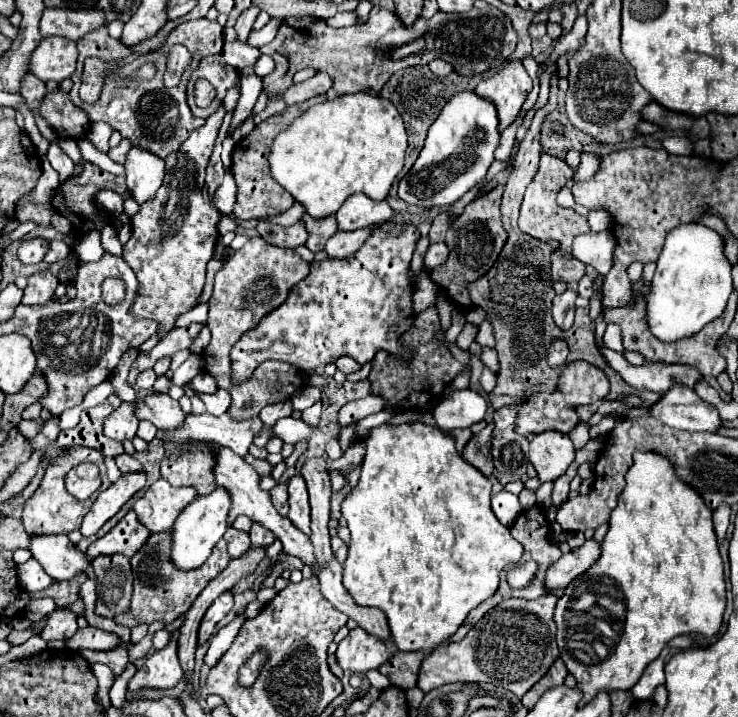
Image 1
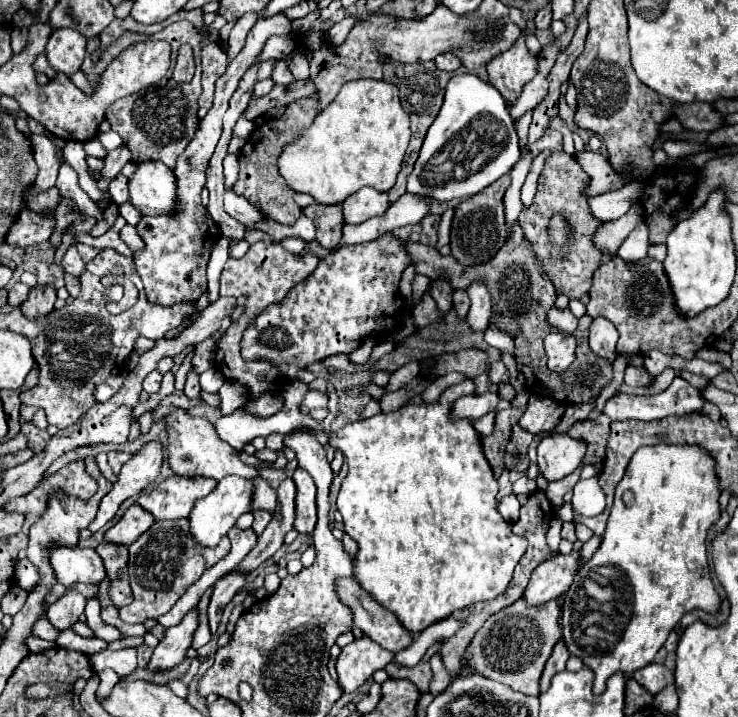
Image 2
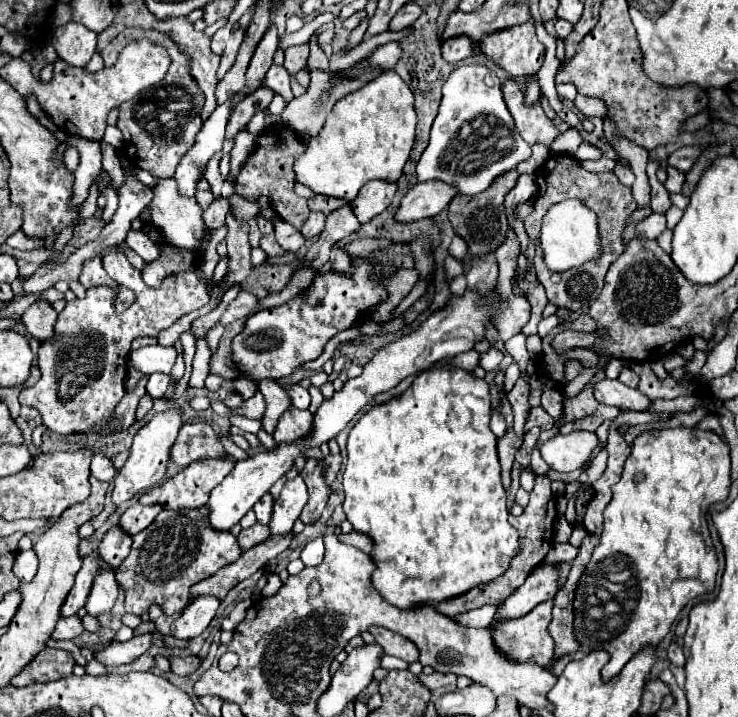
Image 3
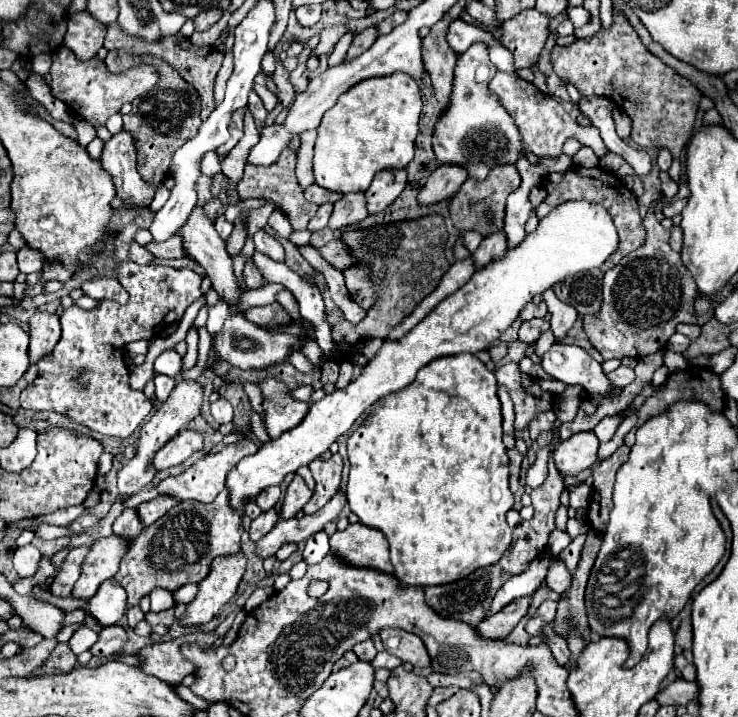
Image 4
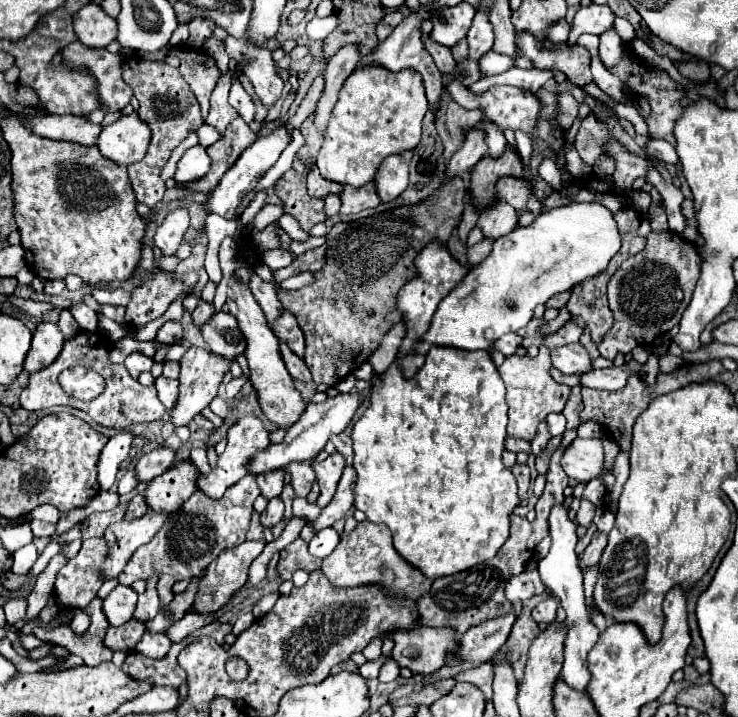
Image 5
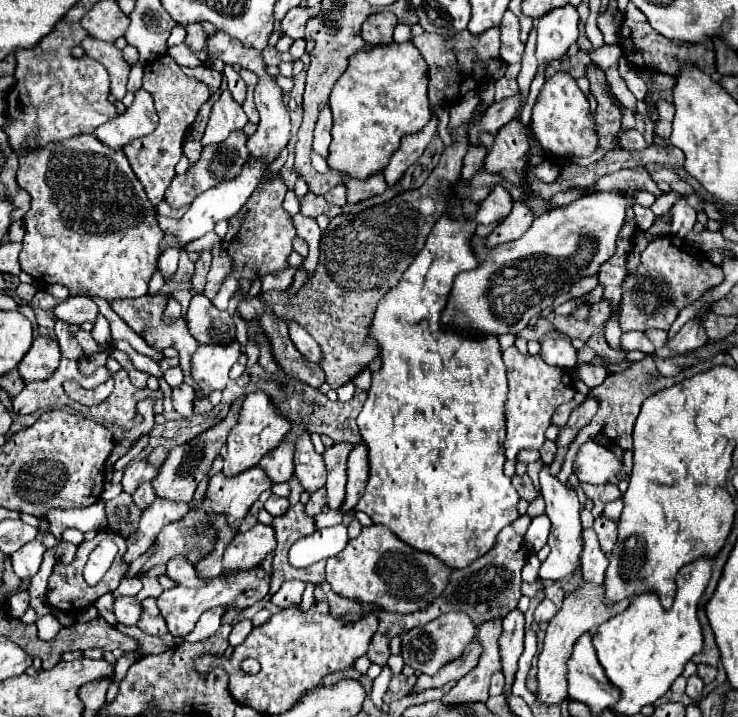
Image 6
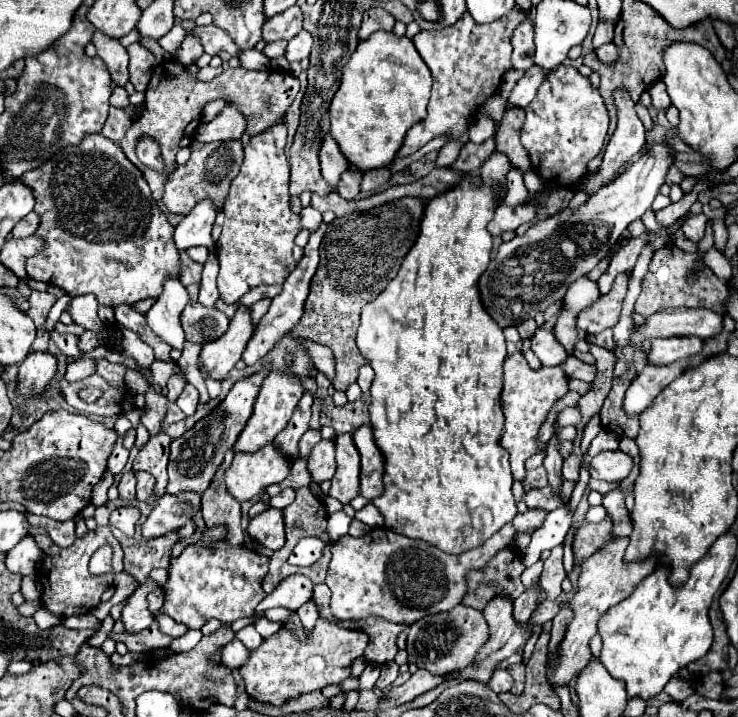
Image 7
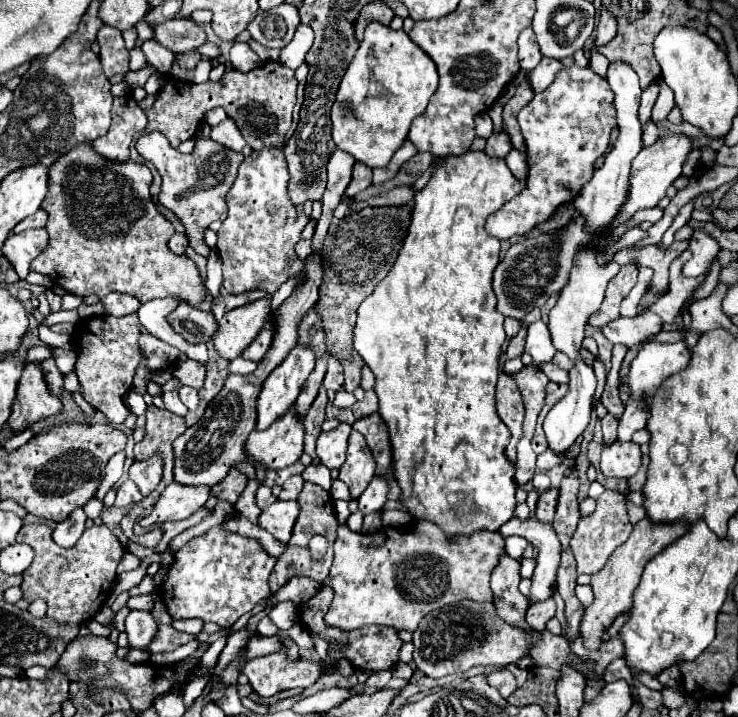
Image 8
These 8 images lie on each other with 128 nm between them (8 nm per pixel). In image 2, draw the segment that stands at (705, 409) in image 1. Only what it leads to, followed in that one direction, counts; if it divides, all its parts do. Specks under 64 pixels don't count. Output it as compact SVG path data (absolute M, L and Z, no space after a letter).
M676 376L668 386L668 390L656 396L634 396L634 394L616 394L608 398L604 404L604 412L610 420L656 420L666 418L670 414L686 416L692 412L700 412L704 398L696 388L692 388L686 380Z

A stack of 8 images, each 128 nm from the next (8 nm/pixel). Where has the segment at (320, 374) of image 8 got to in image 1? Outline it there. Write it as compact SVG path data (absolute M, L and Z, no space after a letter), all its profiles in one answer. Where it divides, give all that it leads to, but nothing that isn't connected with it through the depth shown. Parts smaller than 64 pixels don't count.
M254 522L250 530L250 540L252 540L252 546L270 546L274 542L274 534L266 530L262 524Z

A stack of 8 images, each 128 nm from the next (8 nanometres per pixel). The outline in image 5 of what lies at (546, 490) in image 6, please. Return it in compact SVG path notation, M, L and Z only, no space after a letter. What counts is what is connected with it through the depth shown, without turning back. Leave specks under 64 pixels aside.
M564 502L556 504L550 512L550 538L552 538L552 546L550 552L538 562L538 574L542 578L542 582L546 584L546 588L550 592L554 592L560 600L562 600L562 608L566 610L566 624L568 624L568 636L566 636L566 648L564 648L564 668L562 668L562 680L586 694L586 686L590 682L590 670L588 670L588 652L592 650L592 646L598 640L598 628L588 620L588 610L586 610L586 602L584 602L584 582L582 582L582 568L578 562L578 554L576 554L576 544L578 544L578 534L576 534L576 522L570 520L568 516L570 506L566 506Z

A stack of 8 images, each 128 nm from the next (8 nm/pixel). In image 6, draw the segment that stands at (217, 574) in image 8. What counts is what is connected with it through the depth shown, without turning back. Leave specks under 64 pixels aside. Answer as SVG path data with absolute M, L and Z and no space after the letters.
M176 556L168 564L166 576L176 582L176 588L164 590L158 596L158 608L160 614L166 618L168 630L172 636L186 636L194 630L198 618L210 610L210 608L224 608L224 610L244 610L252 604L258 604L268 596L268 584L270 576L262 566L250 568L250 570L234 570L230 574L220 574L216 578L202 578L196 572L196 566L188 562L186 556Z

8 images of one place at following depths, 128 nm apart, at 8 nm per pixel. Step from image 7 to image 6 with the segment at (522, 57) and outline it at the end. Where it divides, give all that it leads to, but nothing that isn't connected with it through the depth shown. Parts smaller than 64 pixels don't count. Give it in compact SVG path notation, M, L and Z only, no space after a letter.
M510 10L504 14L500 28L502 28L502 50L500 50L502 60L506 64L522 62L526 44L520 40L520 22Z

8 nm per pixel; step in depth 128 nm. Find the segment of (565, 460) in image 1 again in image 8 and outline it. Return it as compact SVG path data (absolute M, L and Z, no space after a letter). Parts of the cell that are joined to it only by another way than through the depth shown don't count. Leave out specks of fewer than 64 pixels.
M616 440L614 444L604 446L602 450L600 472L604 472L606 476L630 478L640 470L640 466L642 466L640 444Z

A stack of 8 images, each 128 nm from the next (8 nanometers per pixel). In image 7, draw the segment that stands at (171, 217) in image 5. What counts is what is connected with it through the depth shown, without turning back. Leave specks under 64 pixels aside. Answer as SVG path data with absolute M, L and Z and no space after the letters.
M172 278L164 282L162 296L146 312L146 324L150 326L150 330L178 350L182 350L186 342L184 330L180 326L180 314L188 302L188 290L182 286L180 280Z

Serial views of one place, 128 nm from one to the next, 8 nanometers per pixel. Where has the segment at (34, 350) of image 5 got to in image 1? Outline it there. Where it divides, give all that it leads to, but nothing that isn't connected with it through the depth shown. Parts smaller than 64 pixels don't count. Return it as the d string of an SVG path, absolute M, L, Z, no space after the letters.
M36 272L28 278L28 286L24 288L22 304L46 304L54 298L54 290L58 286L58 278L50 272Z

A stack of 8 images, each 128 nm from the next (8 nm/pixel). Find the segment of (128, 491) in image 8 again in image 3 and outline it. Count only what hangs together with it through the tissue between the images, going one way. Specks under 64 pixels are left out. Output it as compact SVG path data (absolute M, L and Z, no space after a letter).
M196 422L196 424L182 426L170 450L170 460L184 468L194 460L214 458L214 456L224 456L224 454L226 452L214 428L208 422Z

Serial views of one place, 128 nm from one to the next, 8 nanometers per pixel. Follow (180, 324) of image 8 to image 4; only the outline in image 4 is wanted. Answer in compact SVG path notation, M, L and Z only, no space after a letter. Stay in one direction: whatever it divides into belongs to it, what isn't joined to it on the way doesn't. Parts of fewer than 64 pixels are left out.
M234 314L234 316L226 318L222 330L214 336L214 352L222 360L226 360L228 364L238 366L242 370L268 368L272 364L284 362L286 354L290 354L290 350L300 348L302 334L310 334L312 336L312 326L306 320L304 320L302 326L294 324L294 326L290 326L290 330L274 330L274 334L266 334L266 330L258 330L258 326L248 322L242 314Z

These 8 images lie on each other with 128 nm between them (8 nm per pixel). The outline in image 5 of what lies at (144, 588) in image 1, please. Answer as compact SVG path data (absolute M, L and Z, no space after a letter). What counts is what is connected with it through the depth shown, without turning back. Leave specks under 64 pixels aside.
M252 474L230 486L220 500L208 498L202 490L196 490L178 512L170 514L170 518L156 532L156 536L134 552L126 570L118 576L120 582L130 586L136 580L148 580L156 572L174 574L176 580L190 580L192 576L200 576L222 550L234 548L246 540L244 536L254 510L252 504L258 494L260 490Z

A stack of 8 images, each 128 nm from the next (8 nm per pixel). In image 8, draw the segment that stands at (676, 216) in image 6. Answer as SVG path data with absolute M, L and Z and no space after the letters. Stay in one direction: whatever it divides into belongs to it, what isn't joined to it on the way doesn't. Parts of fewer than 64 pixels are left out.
M694 230L694 236L690 240L690 250L692 250L692 258L684 264L682 276L698 278L710 272L720 246L712 236L704 234L702 230Z

